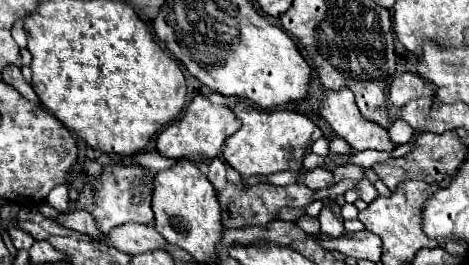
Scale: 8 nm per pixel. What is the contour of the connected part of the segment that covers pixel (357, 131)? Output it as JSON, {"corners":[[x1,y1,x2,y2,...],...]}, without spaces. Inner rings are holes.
{"corners":[[325,90,319,106,319,114,335,130,337,136,349,142,353,150,385,150,391,152,395,146,383,126,369,122,361,116,351,90]]}

